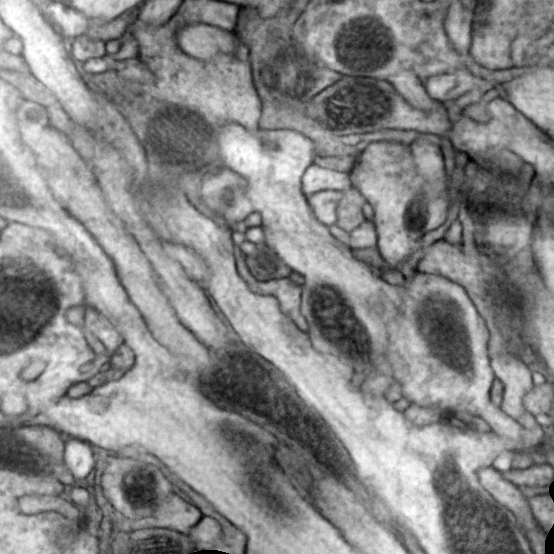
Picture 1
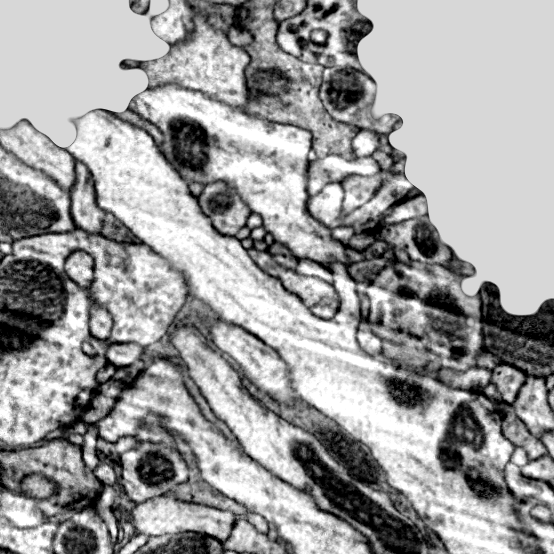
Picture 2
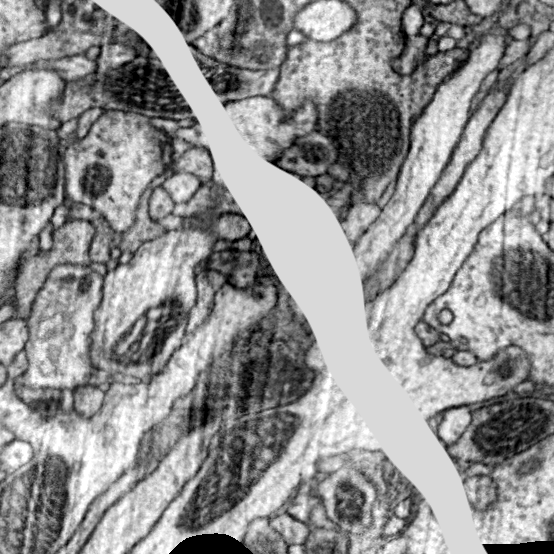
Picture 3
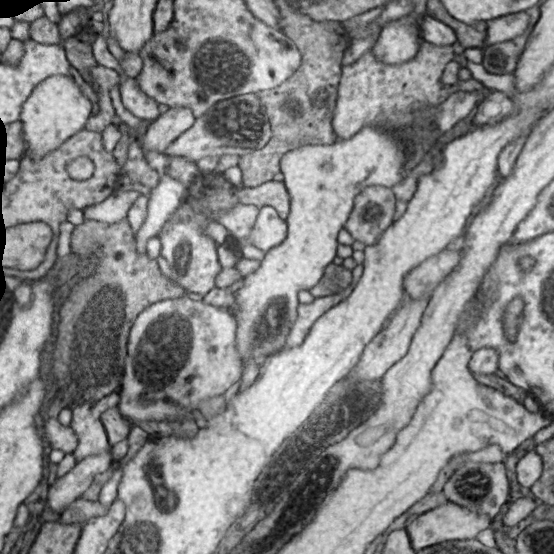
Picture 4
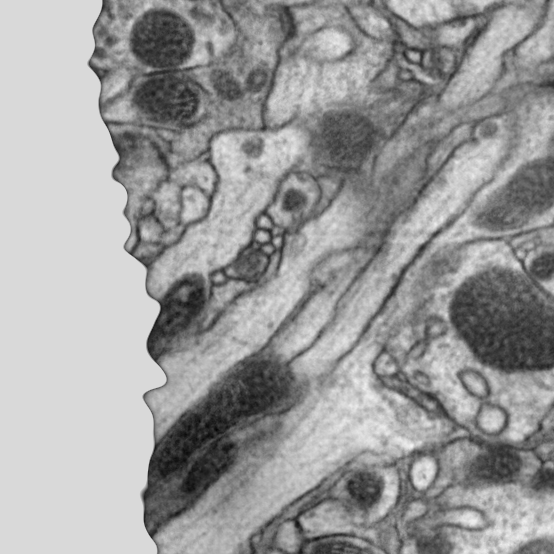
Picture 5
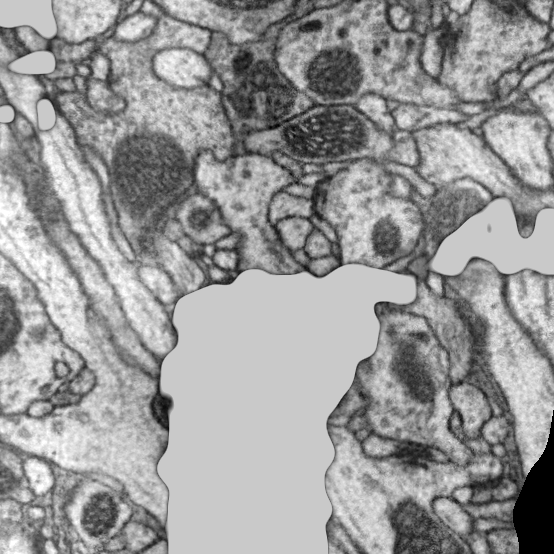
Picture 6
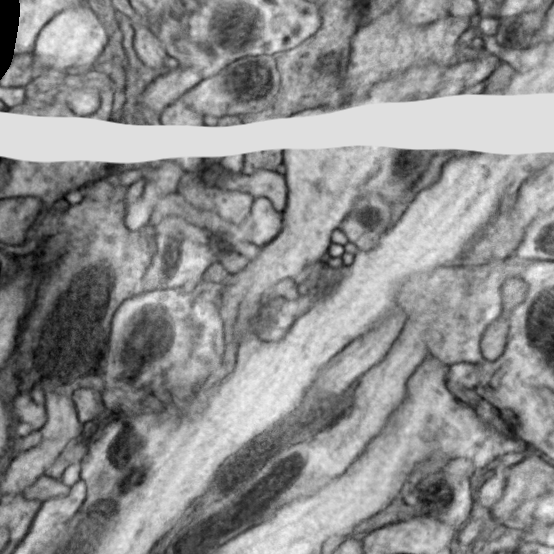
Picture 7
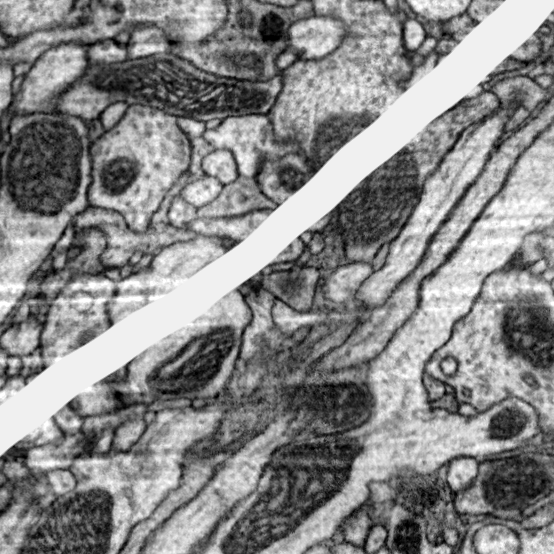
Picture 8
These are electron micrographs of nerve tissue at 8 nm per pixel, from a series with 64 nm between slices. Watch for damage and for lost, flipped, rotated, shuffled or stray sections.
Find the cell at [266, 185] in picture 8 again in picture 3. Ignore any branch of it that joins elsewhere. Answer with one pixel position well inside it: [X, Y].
[309, 159]

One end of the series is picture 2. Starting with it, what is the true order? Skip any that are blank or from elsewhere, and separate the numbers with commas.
2, 7, 4, 5, 1, 6, 3, 8

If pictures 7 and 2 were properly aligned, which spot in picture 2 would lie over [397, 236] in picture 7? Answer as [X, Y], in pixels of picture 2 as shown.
[197, 217]

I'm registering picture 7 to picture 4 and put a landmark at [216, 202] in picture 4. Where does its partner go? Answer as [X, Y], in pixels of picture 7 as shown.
[214, 188]

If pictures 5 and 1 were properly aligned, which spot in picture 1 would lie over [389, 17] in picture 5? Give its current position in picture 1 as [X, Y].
[139, 8]

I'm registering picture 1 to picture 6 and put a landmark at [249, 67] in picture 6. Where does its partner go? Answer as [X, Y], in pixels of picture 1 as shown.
[278, 42]

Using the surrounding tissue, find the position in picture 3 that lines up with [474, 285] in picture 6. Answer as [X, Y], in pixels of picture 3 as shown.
[10, 224]

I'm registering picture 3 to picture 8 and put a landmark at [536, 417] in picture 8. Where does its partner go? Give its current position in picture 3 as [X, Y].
[535, 363]

